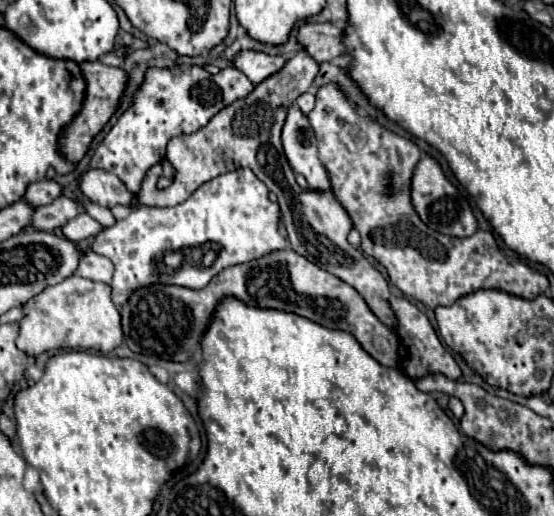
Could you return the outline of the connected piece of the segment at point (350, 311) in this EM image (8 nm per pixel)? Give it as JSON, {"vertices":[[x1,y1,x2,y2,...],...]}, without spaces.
{"vertices":[[278,250,268,256,262,256,258,260,252,260,248,264,232,266,222,270,204,290,190,290,190,288,178,288,178,286,150,286,150,288,140,288,132,294,132,298,122,306,122,328,124,328,124,340,128,348,136,354,146,354,146,356,156,356,162,360,172,360,172,362,188,362,196,358,200,362,202,358,202,348,200,340,206,334,206,328,210,328,214,320,214,312,218,304,224,298,238,298,248,306,254,308,270,308,270,310,280,310,280,312,292,312,302,318,308,318,324,328,330,330,344,330,350,332,360,346,382,366,396,366,398,364,398,338,396,334,380,322,380,318,368,308,364,298,346,282,336,278,334,274,322,270,320,266,312,264,304,256,296,254,294,250]]}

